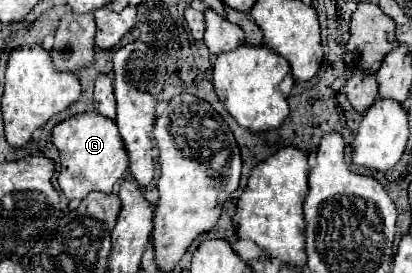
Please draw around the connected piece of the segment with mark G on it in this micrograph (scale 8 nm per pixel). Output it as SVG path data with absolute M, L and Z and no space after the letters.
M82 112L62 120L52 130L52 142L60 152L58 186L68 200L82 200L92 190L112 192L114 184L128 170L128 154L116 122L98 112Z

